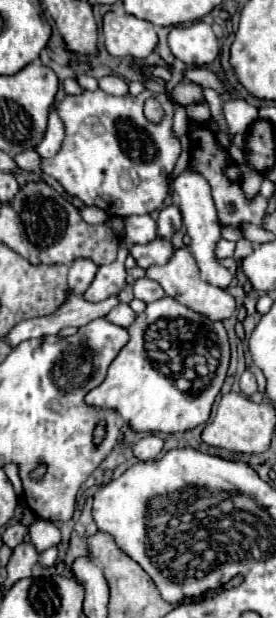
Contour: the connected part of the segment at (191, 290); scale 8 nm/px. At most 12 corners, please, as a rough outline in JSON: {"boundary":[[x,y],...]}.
{"boundary":[[187,246],[167,264],[147,268],[167,296],[207,316],[231,318],[227,290],[201,280]]}

